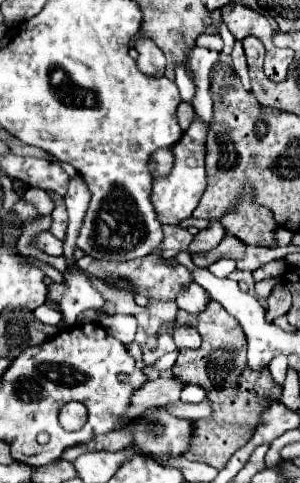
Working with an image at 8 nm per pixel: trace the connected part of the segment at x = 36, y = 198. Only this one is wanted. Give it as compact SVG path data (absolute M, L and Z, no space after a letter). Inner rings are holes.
M29 187L24 193L23 199L33 204L43 215L50 215L55 207L48 192L39 188Z

